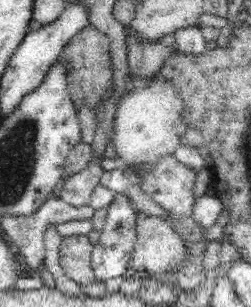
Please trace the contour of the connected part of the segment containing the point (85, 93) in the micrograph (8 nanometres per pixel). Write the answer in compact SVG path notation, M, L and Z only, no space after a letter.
M91 24L83 26L63 46L58 60L62 62L65 70L67 70L68 93L77 114L83 107L89 107L96 116L96 108L100 105L106 92L112 89L114 83L113 63L110 57L110 40L108 36Z

